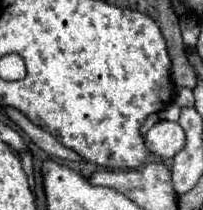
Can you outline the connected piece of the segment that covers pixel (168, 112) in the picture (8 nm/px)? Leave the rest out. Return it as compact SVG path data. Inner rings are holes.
M173 101L159 112L159 118L161 120L178 121L180 112L181 108L176 104L175 101Z

